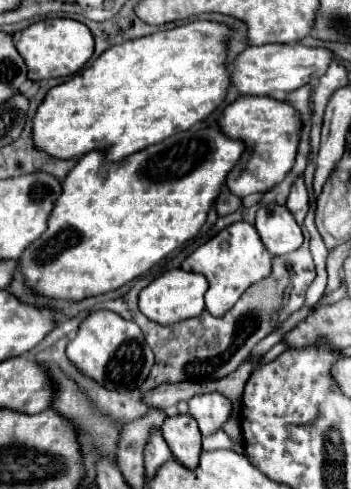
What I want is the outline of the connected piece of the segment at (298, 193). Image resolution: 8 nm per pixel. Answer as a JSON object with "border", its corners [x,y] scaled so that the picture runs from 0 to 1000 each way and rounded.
{"border":[[[863,360],[840,364],[835,380],[829,380],[829,393],[823,393],[823,405],[818,405],[818,417],[812,417],[829,438],[840,442],[846,458],[863,462],[863,450],[875,442],[875,429],[880,429],[880,397],[875,397],[875,384],[869,384],[869,372],[863,372]]]}

